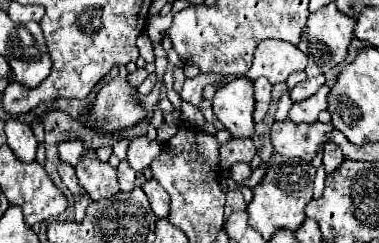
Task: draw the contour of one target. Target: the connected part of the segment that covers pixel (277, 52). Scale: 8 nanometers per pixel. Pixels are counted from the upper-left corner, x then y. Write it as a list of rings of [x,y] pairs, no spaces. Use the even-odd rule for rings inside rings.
[[[268,39],[256,47],[254,63],[246,77],[252,81],[256,81],[258,77],[266,77],[274,85],[284,83],[294,71],[304,71],[306,65],[308,59],[296,45]]]

